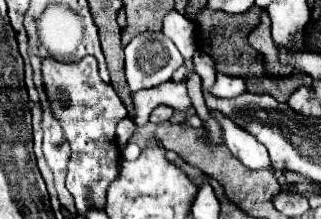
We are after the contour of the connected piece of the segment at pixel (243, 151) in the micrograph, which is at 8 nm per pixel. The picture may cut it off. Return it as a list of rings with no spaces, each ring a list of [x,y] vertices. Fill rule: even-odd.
[[[210,113],[210,115],[222,125],[224,143],[236,159],[240,159],[250,169],[272,169],[270,159],[268,159],[268,151],[262,143],[258,143],[250,133],[242,131],[236,123],[222,117],[220,113],[218,115]]]

